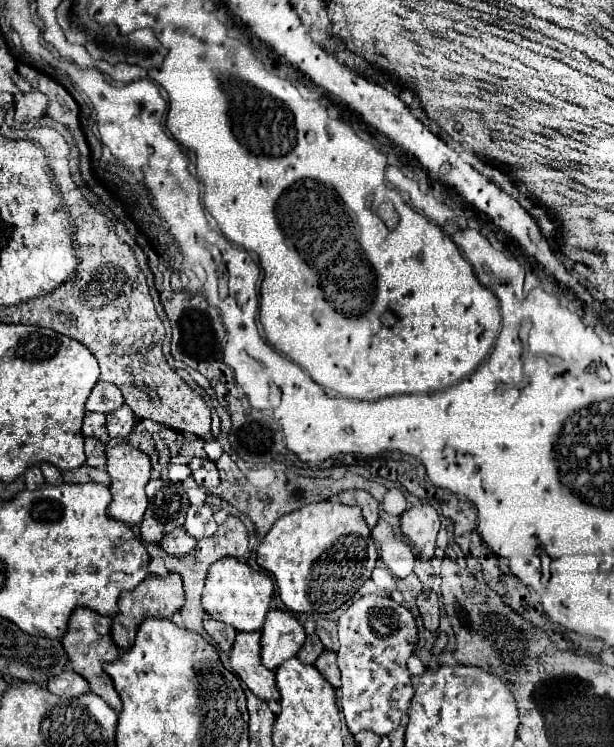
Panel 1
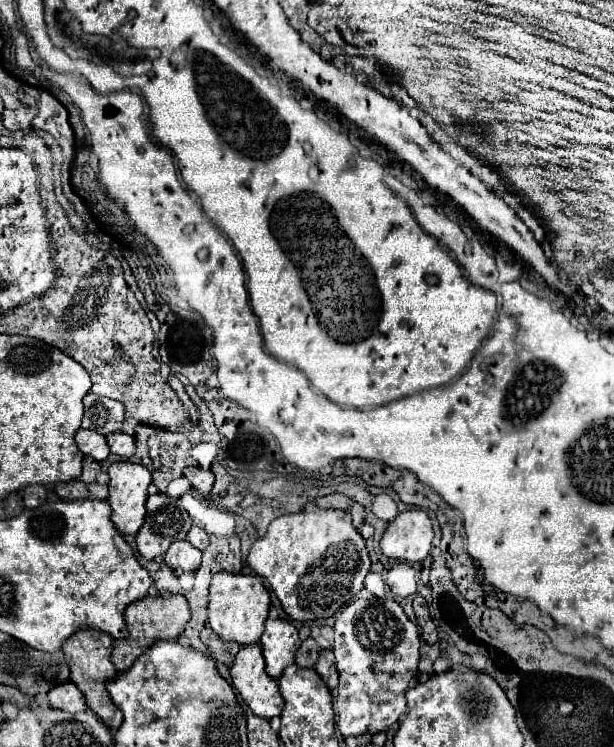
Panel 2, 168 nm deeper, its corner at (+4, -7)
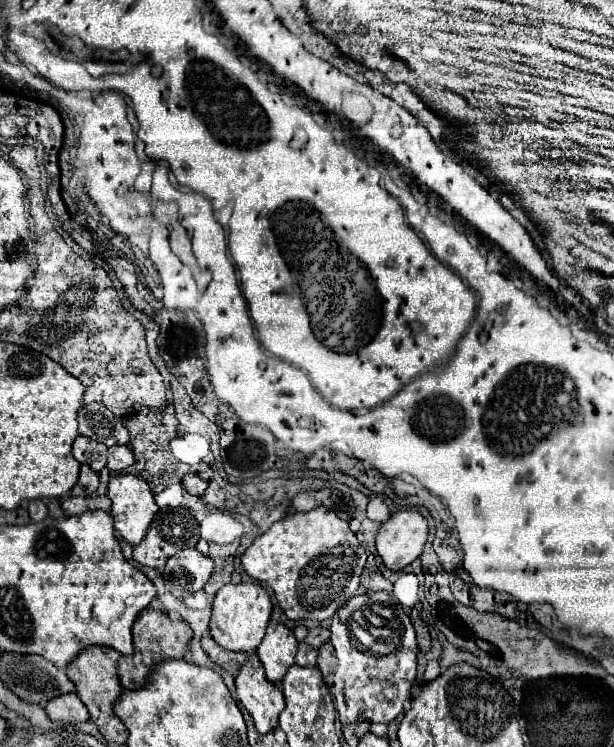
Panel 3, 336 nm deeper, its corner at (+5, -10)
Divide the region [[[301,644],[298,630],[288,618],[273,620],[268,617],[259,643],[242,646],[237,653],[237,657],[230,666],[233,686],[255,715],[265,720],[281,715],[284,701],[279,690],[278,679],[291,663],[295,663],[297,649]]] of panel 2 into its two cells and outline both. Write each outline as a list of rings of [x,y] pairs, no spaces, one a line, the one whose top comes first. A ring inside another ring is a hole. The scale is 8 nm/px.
[[[288,618],[265,621],[264,632],[259,639],[267,674],[279,679],[283,672],[295,663],[297,649],[302,644],[297,628]]]
[[[260,643],[242,646],[230,666],[233,686],[251,708],[251,711],[265,720],[280,716],[283,711],[283,696],[278,679],[269,676]]]

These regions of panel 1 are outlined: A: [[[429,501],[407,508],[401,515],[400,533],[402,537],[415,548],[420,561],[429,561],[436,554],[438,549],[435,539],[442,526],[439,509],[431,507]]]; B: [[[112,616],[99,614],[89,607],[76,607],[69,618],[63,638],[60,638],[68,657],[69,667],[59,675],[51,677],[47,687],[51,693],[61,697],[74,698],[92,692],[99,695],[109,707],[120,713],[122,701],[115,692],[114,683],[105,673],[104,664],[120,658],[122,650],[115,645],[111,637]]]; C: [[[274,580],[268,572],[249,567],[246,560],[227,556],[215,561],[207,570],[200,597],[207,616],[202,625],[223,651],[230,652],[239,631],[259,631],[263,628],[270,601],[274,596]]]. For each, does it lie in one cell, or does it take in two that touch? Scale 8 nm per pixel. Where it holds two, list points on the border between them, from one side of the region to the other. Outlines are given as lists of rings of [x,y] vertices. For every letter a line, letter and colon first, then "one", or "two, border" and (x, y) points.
A: one
B: two, border (69, 667), (86, 680), (90, 691)
C: two, border (207, 615), (229, 624), (237, 632)

